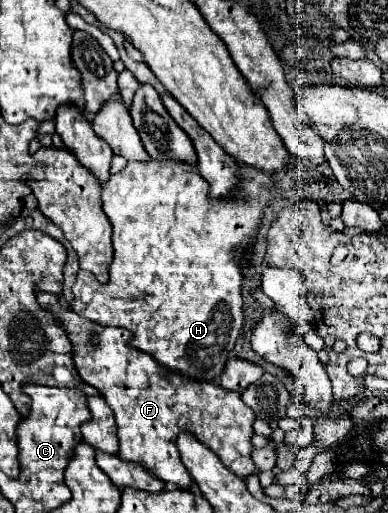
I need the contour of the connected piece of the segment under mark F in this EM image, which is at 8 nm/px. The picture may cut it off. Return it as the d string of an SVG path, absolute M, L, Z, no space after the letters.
M36 291L36 295L40 307L52 313L54 321L70 339L76 371L82 381L96 387L114 411L122 461L140 463L150 475L178 489L192 489L193 479L180 463L176 449L178 435L188 431L202 445L212 449L234 475L246 479L260 471L252 461L254 415L244 407L240 395L220 389L218 383L196 383L176 373L168 375L148 353L128 347L132 335L126 329L100 327L74 315L62 299L44 291Z

